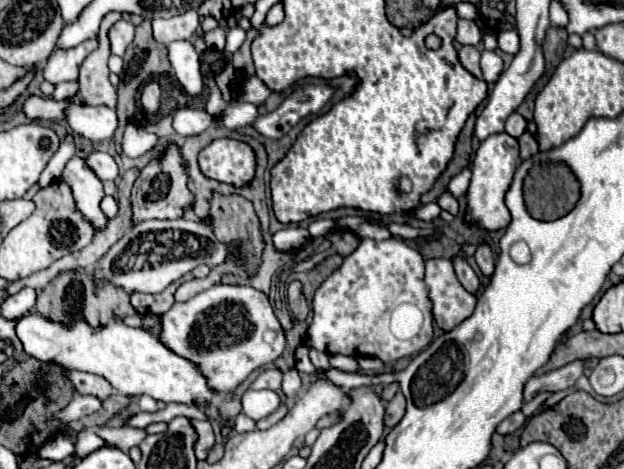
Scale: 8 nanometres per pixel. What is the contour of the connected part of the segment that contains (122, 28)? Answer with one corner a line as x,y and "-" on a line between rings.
121,19
109,29
109,41
111,41
111,53
113,55
123,55
125,49
133,41
135,27
129,21

